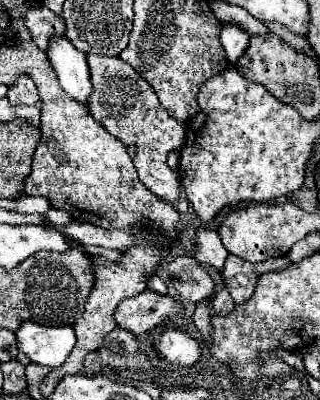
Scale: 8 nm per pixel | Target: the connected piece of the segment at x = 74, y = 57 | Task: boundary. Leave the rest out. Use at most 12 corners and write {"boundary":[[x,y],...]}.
{"boundary":[[66,37],[46,55],[62,89],[88,107],[92,83],[86,55]]}

